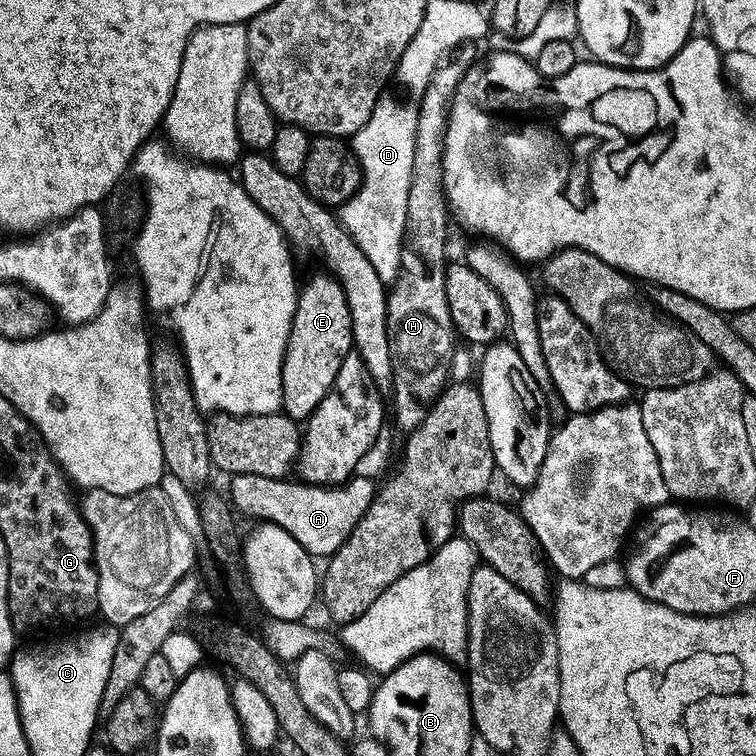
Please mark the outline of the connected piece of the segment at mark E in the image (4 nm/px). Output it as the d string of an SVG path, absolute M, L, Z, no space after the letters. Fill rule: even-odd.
M323 274L324 276L316 276L308 285L303 285L302 291L298 296L296 306L296 317L294 318L294 326L292 327L292 336L288 340L288 353L284 356L284 407L283 415L297 422L307 422L312 419L313 414L318 410L318 406L322 406L322 402L328 399L332 392L332 387L336 384L338 378L338 370L342 370L342 362L346 362L348 356L353 355L354 341L352 338L352 315L350 314L350 306L346 302L346 294L344 287L336 281L331 275Z

